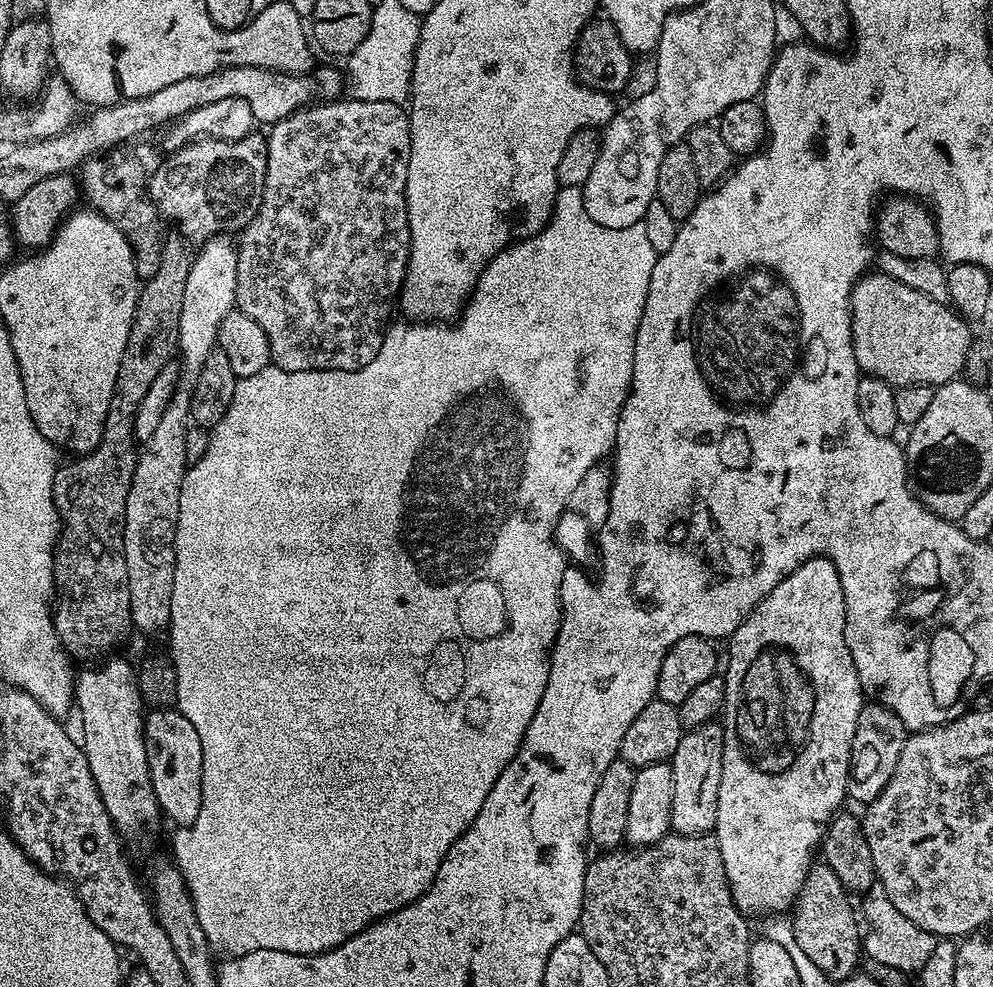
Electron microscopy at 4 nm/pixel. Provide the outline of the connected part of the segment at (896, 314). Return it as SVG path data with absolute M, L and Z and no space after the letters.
M876 270L860 277L852 291L850 307L854 358L863 375L877 376L896 388L902 388L911 384L939 386L957 379L963 373L960 371L965 371L974 348L972 332L968 329L971 327L969 321L948 304L934 302L934 298L926 298L926 294L918 294L918 290L910 290L910 286L902 286L902 282Z

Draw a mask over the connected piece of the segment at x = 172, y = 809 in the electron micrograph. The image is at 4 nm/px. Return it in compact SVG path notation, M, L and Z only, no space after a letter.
M175 707L149 711L144 717L144 745L146 762L150 766L152 793L161 813L169 816L176 826L194 823L202 810L202 741L198 738L198 730L194 730L194 722L190 722L190 718L186 718Z

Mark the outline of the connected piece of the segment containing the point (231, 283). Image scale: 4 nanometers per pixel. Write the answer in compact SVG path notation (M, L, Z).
M224 236L212 237L201 245L200 254L191 261L186 290L178 321L178 364L183 375L194 378L206 358L218 347L216 339L222 322L235 309L237 290L237 254L235 243Z

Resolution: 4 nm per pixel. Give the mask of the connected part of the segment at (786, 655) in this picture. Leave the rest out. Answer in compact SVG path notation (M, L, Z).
M815 556L812 560L802 562L794 569L789 576L784 576L782 582L778 582L778 586L774 586L774 590L770 590L770 594L766 594L766 598L762 598L762 602L758 602L758 606L751 614L745 618L738 626L738 630L734 630L728 644L728 669L722 672L724 677L724 707L722 709L722 723L724 726L724 749L722 750L722 783L718 786L718 818L714 835L718 842L718 850L722 850L722 862L726 866L726 878L730 882L730 890L734 902L745 914L751 912L772 912L768 914L784 914L795 905L796 899L800 897L802 886L808 877L808 871L811 870L814 861L818 856L818 849L824 843L824 835L828 829L828 823L835 818L836 813L845 807L844 800L848 796L848 771L852 765L852 743L854 742L854 734L858 726L858 714L864 709L866 697L864 695L864 687L858 682L858 670L854 666L854 658L852 657L853 645L850 643L850 629L846 622L846 602L844 601L844 591L842 590L842 582L838 578L838 570L834 566L834 562L830 562L824 556Z

